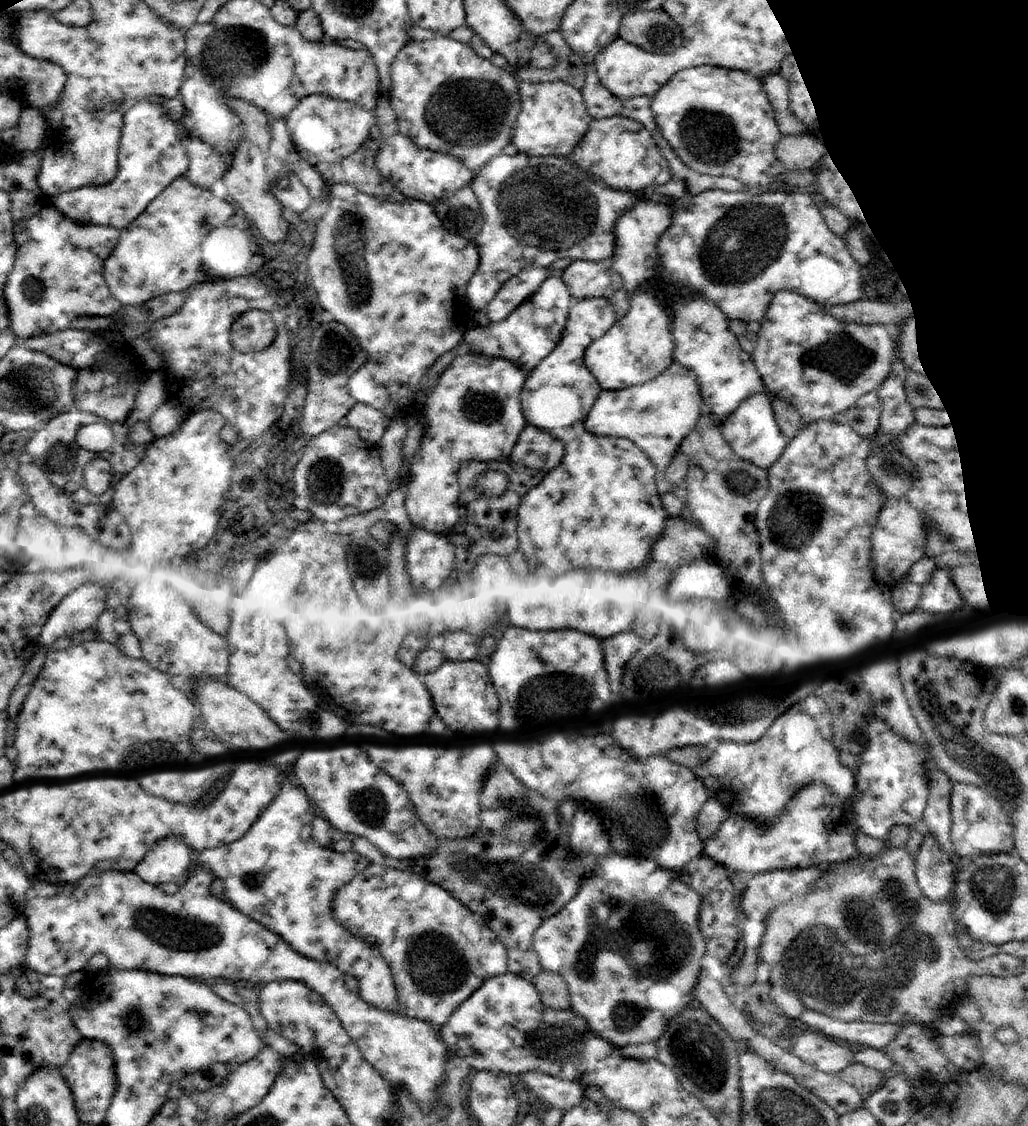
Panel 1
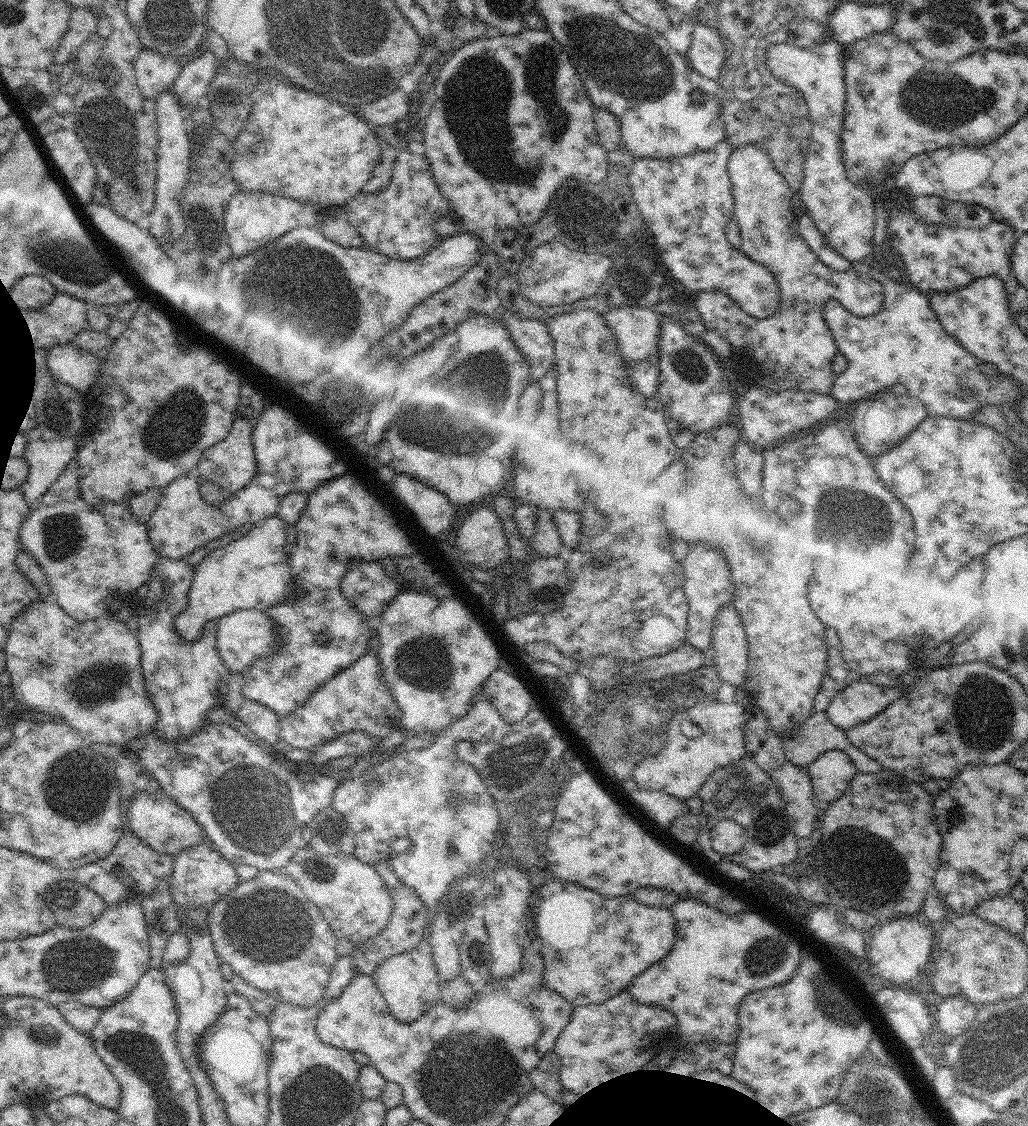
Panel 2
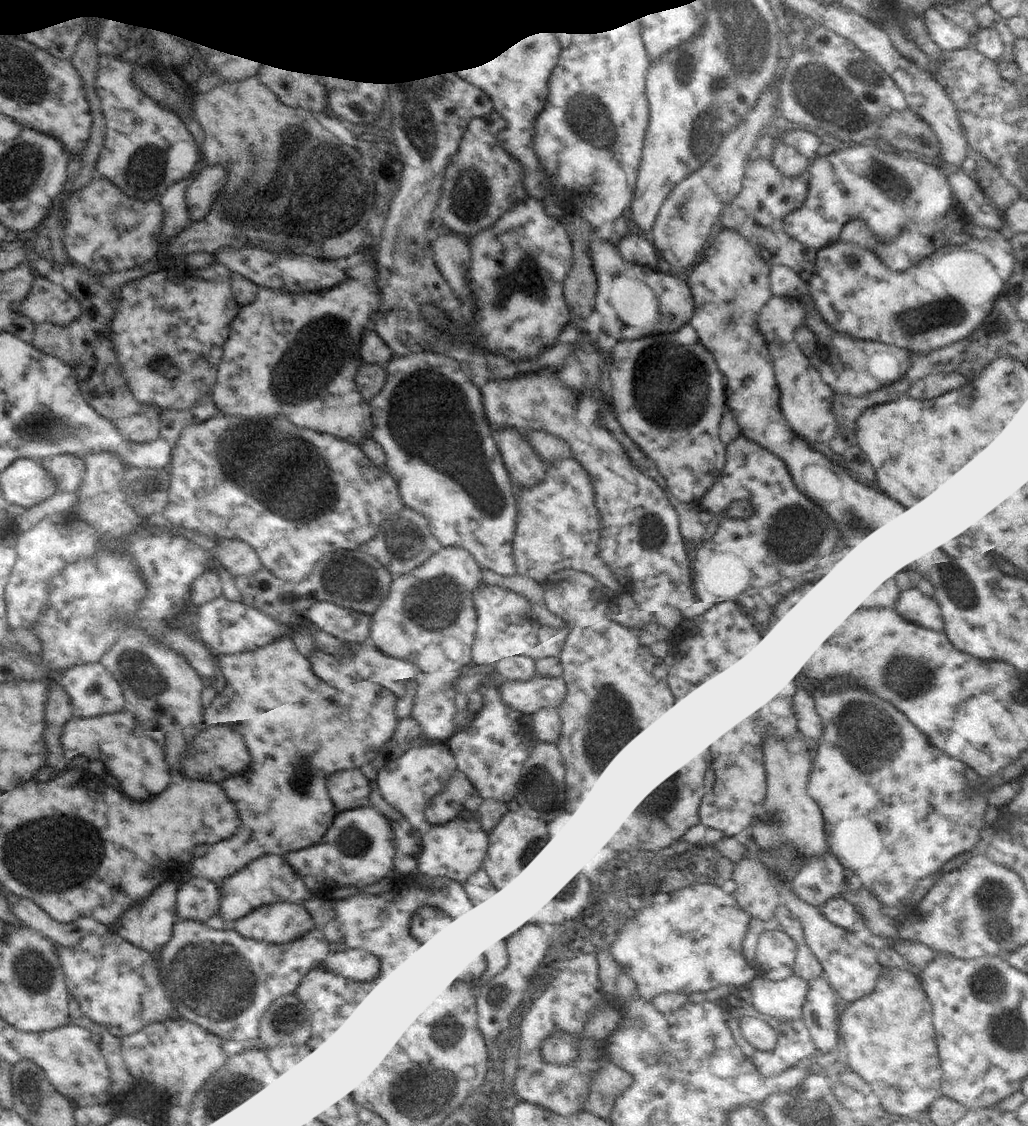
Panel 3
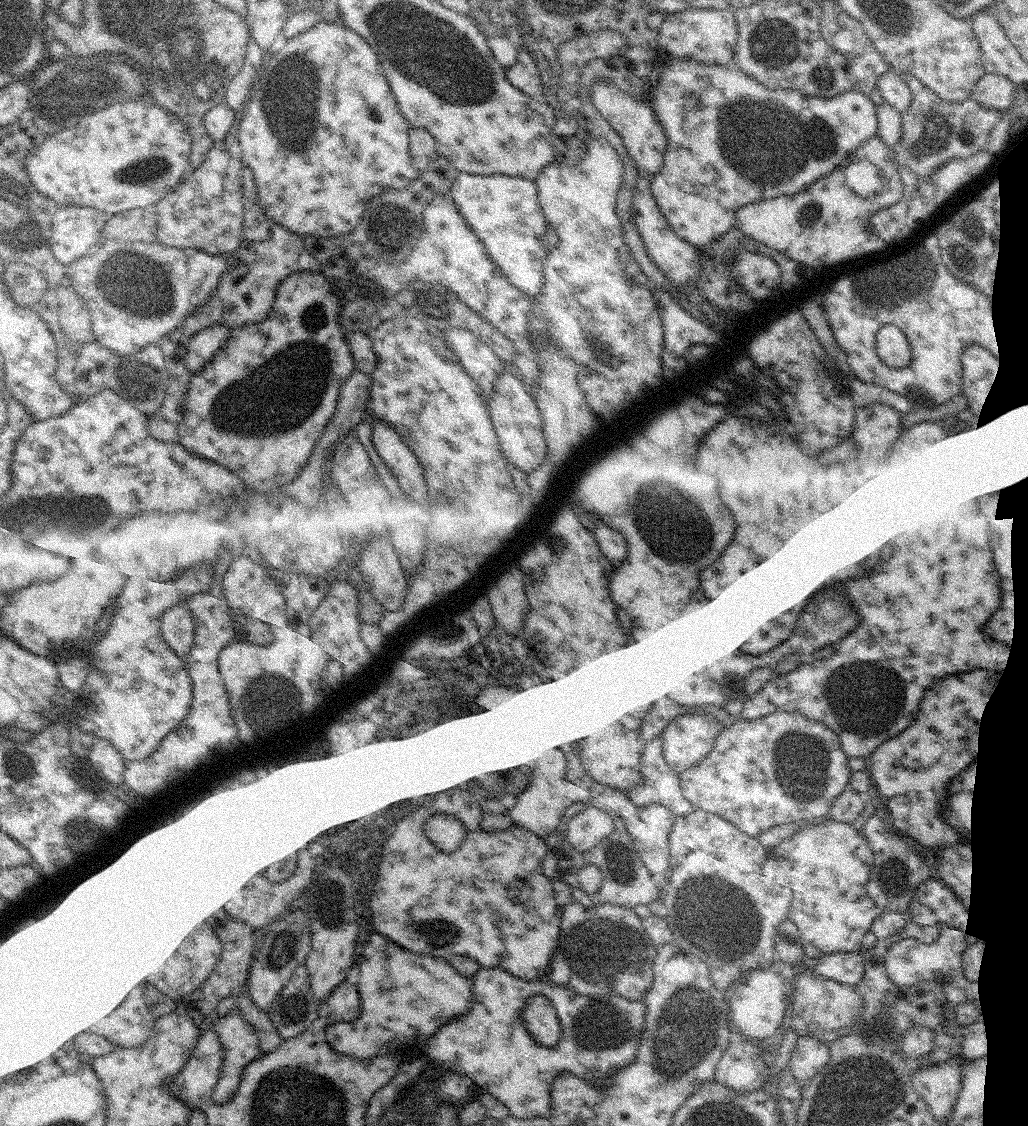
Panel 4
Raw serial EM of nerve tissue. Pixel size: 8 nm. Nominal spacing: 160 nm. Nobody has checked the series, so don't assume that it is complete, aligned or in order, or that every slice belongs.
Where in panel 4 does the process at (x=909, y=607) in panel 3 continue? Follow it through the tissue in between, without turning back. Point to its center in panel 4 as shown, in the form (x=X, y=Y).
(x=666, y=428)

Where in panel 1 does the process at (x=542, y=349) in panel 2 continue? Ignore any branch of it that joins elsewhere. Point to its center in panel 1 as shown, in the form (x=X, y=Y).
(x=651, y=807)

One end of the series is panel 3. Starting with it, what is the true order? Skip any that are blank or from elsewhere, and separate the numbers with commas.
3, 1, 2, 4

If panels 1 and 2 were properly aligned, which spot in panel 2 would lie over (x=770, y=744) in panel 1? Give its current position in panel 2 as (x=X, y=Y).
(x=294, y=220)

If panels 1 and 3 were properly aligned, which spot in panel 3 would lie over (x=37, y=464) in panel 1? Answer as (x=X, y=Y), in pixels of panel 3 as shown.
(x=811, y=1033)

